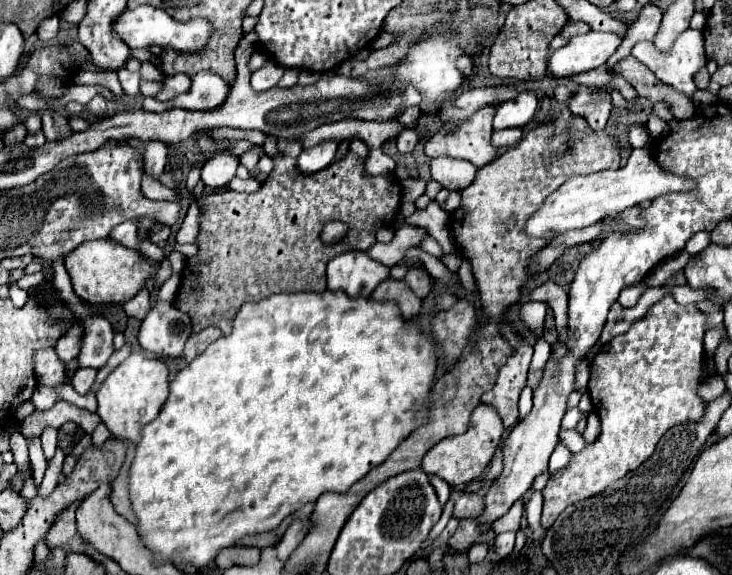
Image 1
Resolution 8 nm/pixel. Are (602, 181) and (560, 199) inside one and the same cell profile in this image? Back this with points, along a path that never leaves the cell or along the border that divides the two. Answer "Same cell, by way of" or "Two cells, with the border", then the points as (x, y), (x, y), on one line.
Same cell, by way of (581, 192)

